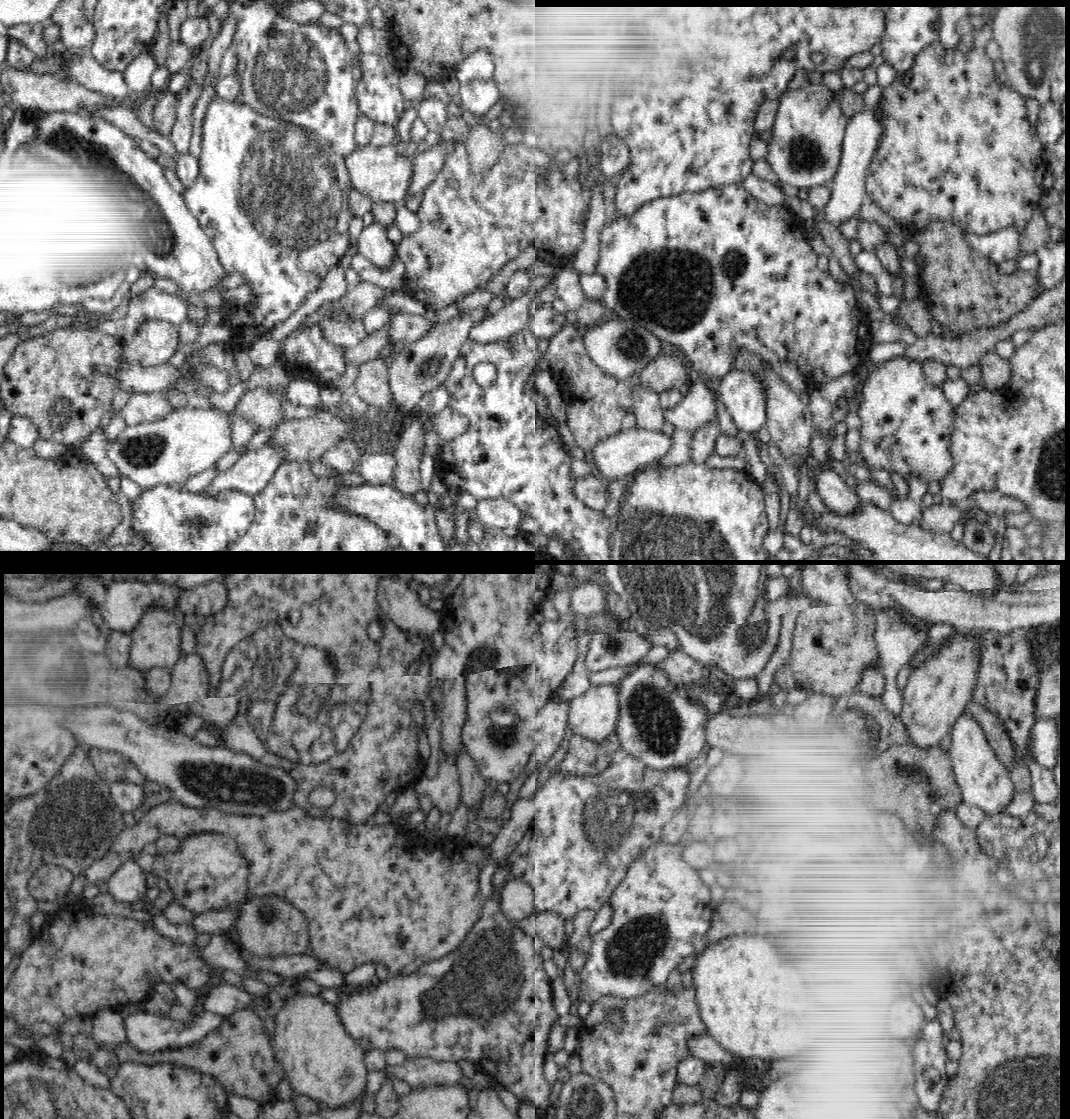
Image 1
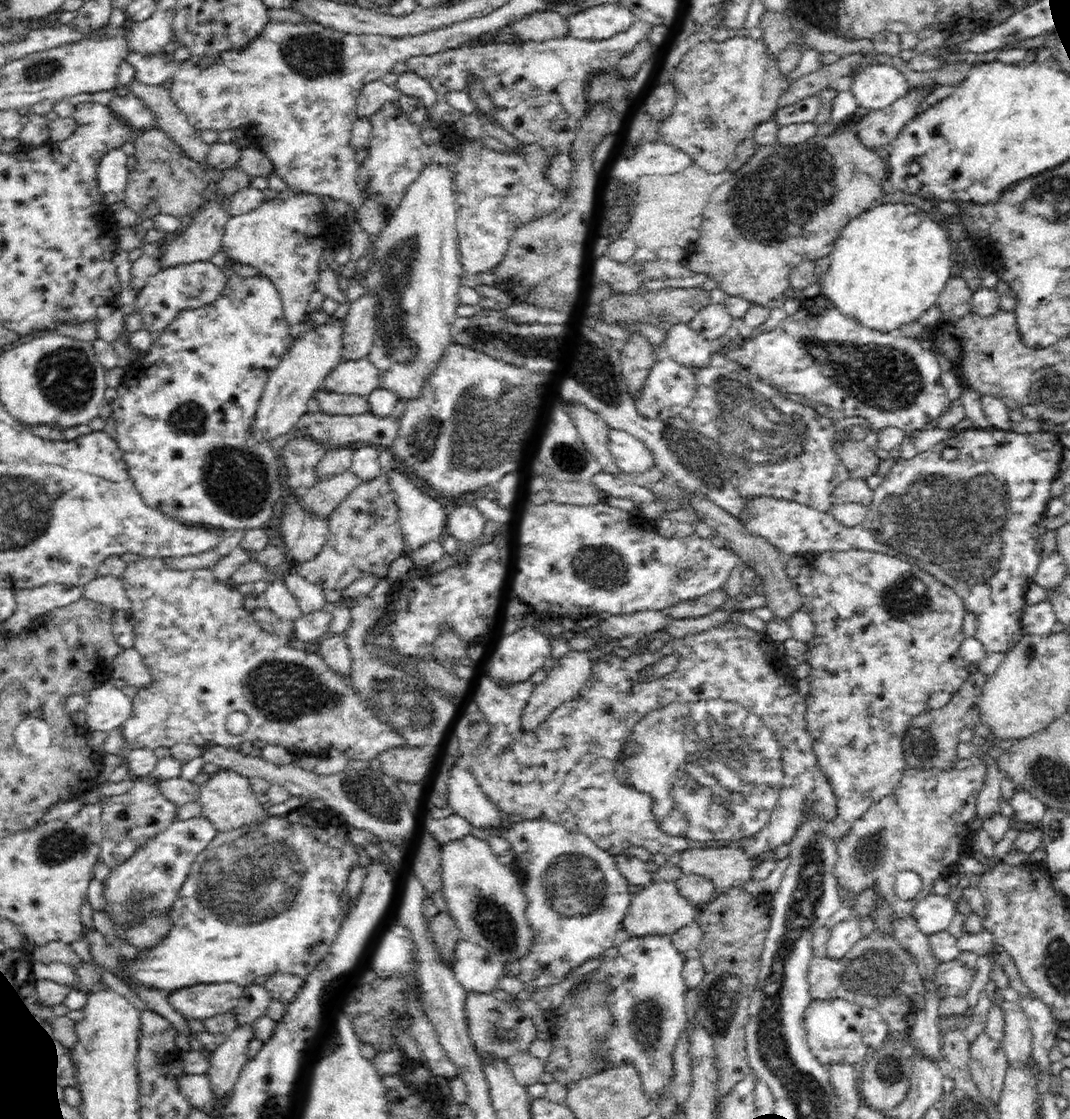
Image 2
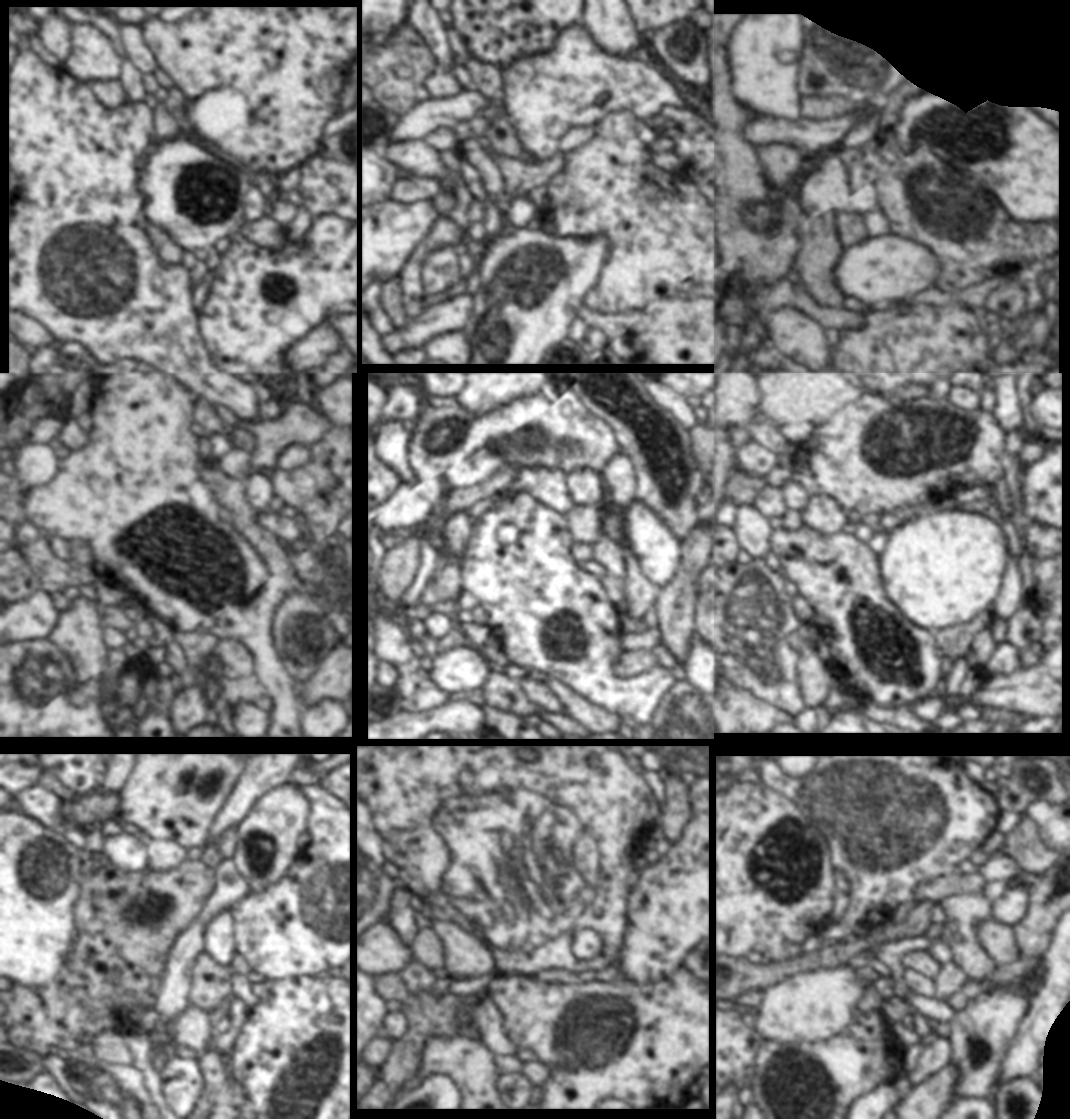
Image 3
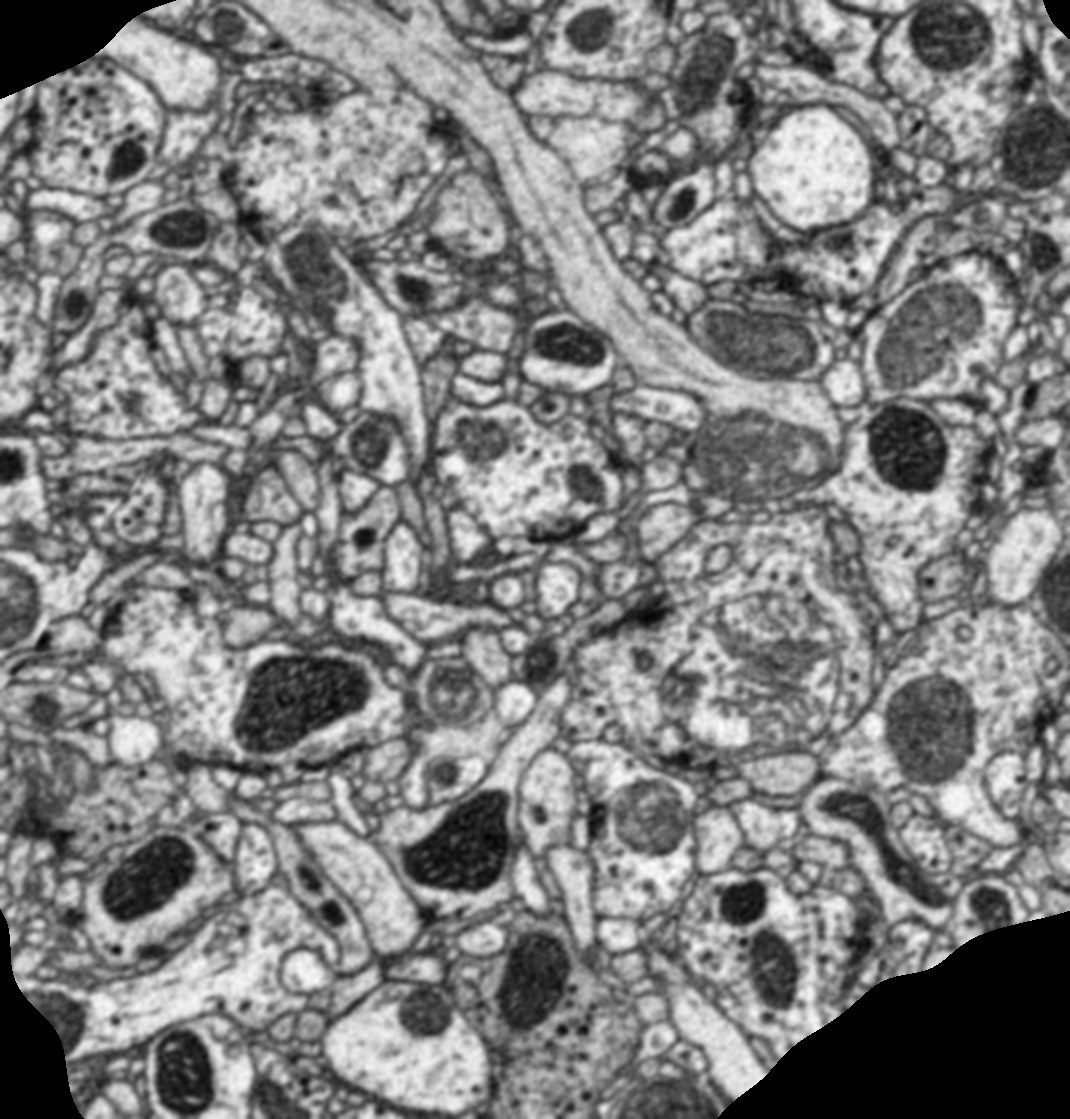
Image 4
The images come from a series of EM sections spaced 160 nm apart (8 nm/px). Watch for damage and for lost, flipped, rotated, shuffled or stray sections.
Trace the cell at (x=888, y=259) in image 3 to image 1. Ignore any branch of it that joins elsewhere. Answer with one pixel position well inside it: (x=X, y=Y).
(x=984, y=781)

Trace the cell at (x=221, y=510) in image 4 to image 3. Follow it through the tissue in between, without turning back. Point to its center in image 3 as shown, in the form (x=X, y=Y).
(x=314, y=350)

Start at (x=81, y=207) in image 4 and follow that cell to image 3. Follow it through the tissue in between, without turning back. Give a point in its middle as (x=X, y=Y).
(x=423, y=17)

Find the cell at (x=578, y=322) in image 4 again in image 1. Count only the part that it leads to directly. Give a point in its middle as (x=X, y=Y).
(x=595, y=715)

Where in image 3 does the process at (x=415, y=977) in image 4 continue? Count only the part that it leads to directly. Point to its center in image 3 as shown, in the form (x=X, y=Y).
(x=38, y=802)

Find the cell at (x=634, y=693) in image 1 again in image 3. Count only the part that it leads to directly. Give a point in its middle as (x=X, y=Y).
(x=722, y=546)

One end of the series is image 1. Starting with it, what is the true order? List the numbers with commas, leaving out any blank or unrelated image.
1, 2, 3, 4

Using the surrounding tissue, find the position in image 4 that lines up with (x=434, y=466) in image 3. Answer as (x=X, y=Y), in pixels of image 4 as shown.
(x=390, y=454)

